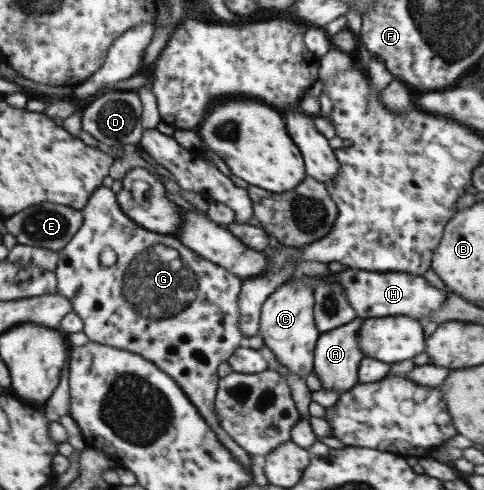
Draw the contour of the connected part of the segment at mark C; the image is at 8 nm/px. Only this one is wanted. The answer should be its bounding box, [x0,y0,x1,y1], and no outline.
[259,283,319,379]

